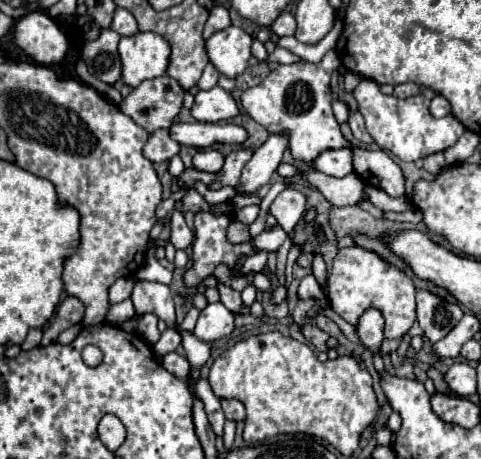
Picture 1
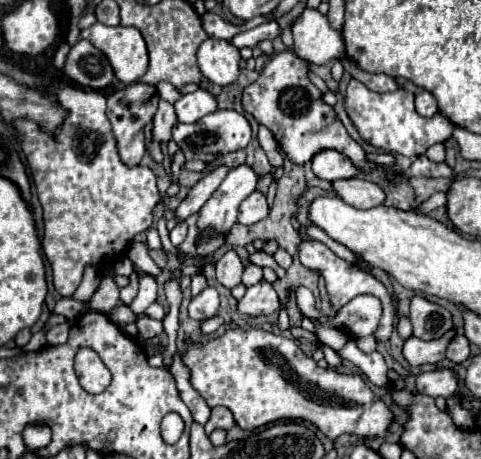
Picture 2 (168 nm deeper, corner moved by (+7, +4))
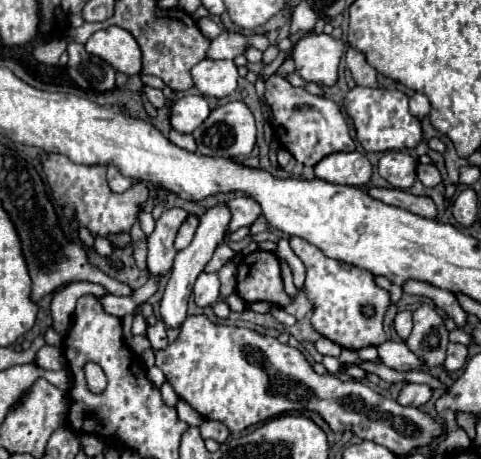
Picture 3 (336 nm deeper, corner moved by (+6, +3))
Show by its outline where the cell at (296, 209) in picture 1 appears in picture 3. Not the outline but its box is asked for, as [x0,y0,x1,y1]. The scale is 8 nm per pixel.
[230,196,260,232]

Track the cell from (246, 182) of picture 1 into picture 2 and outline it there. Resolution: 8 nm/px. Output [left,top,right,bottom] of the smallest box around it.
[197,165,257,243]

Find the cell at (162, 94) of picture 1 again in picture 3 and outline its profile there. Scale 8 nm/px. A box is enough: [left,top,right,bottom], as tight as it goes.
[108,164,132,192]

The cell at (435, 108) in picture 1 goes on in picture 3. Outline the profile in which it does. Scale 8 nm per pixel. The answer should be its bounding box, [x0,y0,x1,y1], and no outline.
[410,94,430,120]

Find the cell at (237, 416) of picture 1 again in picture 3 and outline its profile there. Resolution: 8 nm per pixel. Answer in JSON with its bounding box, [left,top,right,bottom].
[200,420,230,442]

